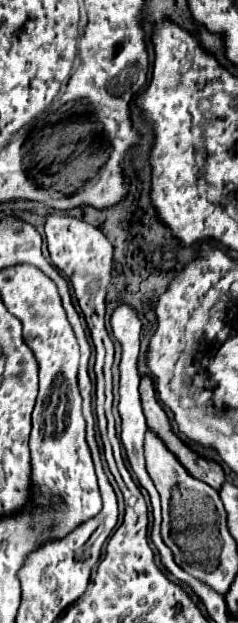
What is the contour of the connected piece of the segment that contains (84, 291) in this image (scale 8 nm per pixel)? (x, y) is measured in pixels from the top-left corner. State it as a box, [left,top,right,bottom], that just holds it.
[45,215,129,500]

